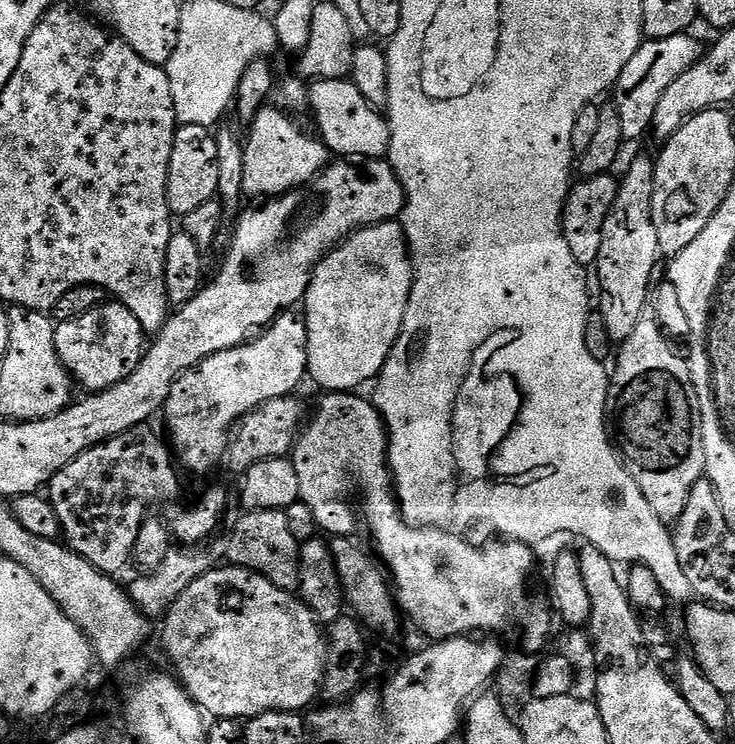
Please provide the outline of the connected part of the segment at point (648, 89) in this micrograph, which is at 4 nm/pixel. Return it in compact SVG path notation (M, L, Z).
M692 34L675 36L674 38L658 38L657 40L645 39L641 44L638 54L626 62L626 70L618 78L614 89L614 105L622 120L622 134L625 141L640 140L649 135L654 122L654 110L658 106L658 98L666 94L666 89L699 62L702 47Z

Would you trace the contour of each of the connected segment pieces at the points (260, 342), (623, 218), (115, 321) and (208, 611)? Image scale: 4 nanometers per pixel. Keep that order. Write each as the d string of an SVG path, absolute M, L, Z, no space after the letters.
M289 310L276 317L267 328L255 338L222 350L213 356L207 356L200 364L195 364L172 383L170 394L162 409L162 417L168 423L168 436L171 447L179 463L196 472L208 472L216 463L225 459L230 443L230 433L250 410L270 402L274 398L293 395L308 371L306 354L306 326L295 311Z
M650 155L636 156L632 165L624 172L624 180L619 181L618 198L602 226L602 250L594 265L600 271L600 320L612 336L629 336L646 315L648 291L652 288L652 271L656 259L662 253L656 229L657 217L652 211L656 161Z
M105 302L99 304L90 314L82 314L82 318L62 320L56 324L56 349L58 358L64 369L72 376L77 385L80 384L89 393L102 392L105 388L122 382L130 374L134 374L146 351L146 333L130 314L123 302Z
M217 566L212 571L202 574L202 578L190 582L190 586L186 586L182 598L178 598L178 602L174 602L174 606L168 612L168 615L163 617L162 625L164 624L164 629L160 632L160 640L164 643L165 650L168 651L168 660L172 663L173 668L171 668L171 671L176 679L179 680L180 685L190 694L192 701L209 717L216 720L247 722L254 716L261 716L263 712L299 713L300 708L306 707L315 696L319 697L322 692L326 644L322 639L321 625L318 623L314 613L308 609L308 605L293 595L289 589L274 586L274 582L270 582L262 574L251 572L249 568L227 567Z

